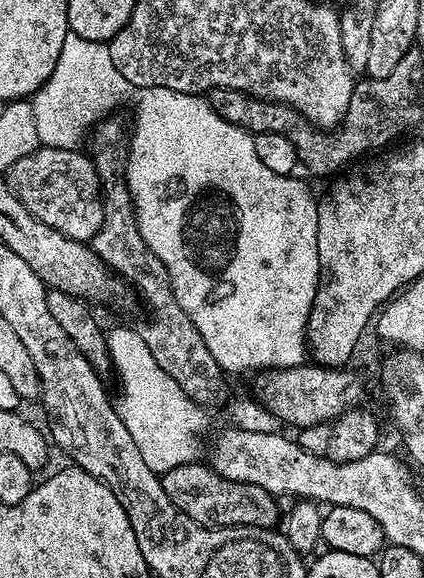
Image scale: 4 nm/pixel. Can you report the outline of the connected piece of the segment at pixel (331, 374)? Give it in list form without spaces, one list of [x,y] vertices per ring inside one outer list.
[[[305,364],[285,370],[261,370],[255,375],[256,394],[254,394],[254,398],[269,414],[276,417],[277,423],[284,425],[285,422],[288,426],[296,426],[297,431],[317,426],[323,422],[331,424],[347,410],[361,405],[360,397],[364,394],[364,386],[360,383],[359,376],[351,374],[350,371],[351,369],[348,368],[333,368],[315,364]]]

